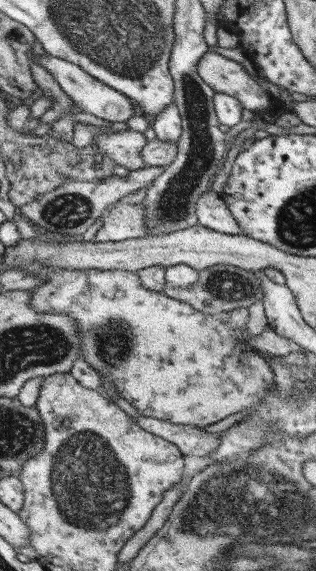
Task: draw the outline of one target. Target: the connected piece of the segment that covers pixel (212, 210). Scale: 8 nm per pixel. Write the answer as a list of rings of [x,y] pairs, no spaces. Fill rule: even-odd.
[[[207,191],[197,202],[199,224],[225,234],[245,235],[221,193]]]

